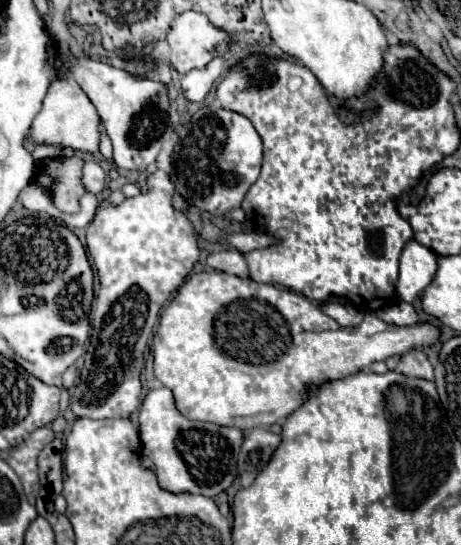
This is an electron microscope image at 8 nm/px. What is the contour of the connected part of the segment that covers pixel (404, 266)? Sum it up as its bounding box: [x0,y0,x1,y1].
[397,240,437,302]

